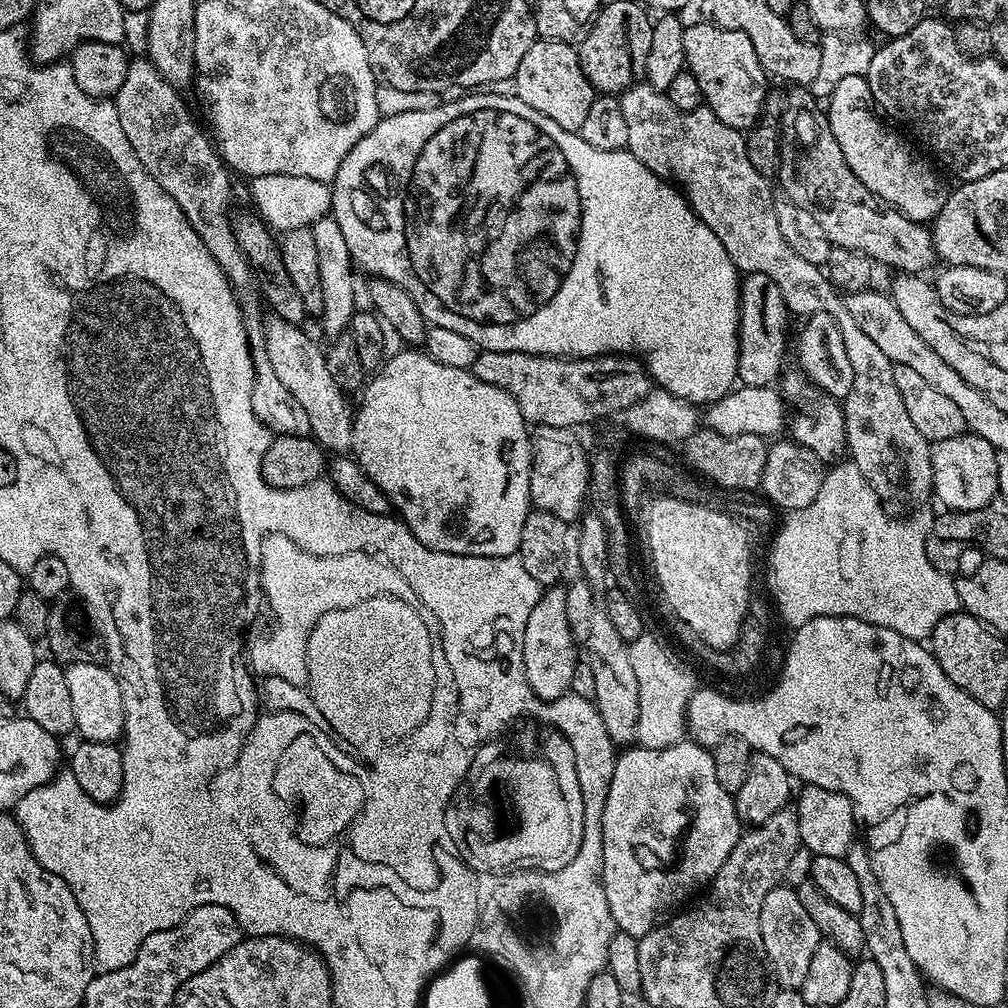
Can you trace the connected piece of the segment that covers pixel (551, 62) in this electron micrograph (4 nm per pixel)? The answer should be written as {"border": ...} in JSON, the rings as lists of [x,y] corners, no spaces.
{"border":[[[536,39],[530,50],[522,54],[515,79],[515,96],[526,102],[526,106],[538,110],[538,114],[546,114],[550,122],[558,122],[558,126],[567,132],[579,133],[582,121],[588,117],[590,106],[598,95],[582,70],[579,51],[566,42]]]}

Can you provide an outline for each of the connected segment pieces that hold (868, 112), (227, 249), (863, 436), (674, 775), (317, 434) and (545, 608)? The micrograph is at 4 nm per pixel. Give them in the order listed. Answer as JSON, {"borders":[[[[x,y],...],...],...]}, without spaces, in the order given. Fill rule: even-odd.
{"borders":[[[[867,75],[842,79],[842,82],[834,87],[832,96],[826,100],[826,111],[830,130],[834,130],[834,138],[838,138],[838,146],[842,149],[842,158],[846,158],[846,166],[850,166],[850,170],[854,170],[858,182],[862,182],[862,186],[866,186],[866,190],[875,194],[876,199],[896,208],[906,218],[921,222],[935,220],[942,210],[942,206],[948,201],[949,189],[944,188],[939,174],[898,133],[891,132],[883,124],[885,121],[874,111]]],[[[147,58],[129,59],[126,79],[122,82],[122,86],[118,86],[114,97],[120,129],[126,133],[126,138],[130,138],[130,146],[134,150],[138,162],[142,162],[142,166],[156,179],[158,186],[162,186],[162,190],[166,190],[166,194],[170,194],[170,198],[174,198],[178,202],[182,214],[190,222],[190,226],[194,226],[198,238],[204,243],[206,250],[210,250],[210,254],[218,262],[218,266],[223,270],[225,278],[228,279],[228,283],[232,285],[233,289],[241,290],[240,288],[248,288],[251,284],[253,287],[252,267],[246,254],[242,254],[242,250],[238,246],[238,238],[234,238],[232,229],[231,178],[233,179],[233,177],[224,161],[220,159],[220,153],[214,147],[209,133],[205,129],[204,133],[196,125],[191,110],[184,105],[184,100],[180,96],[183,95],[178,89],[170,82],[166,82],[166,78],[162,78],[162,74],[158,74],[158,70],[153,66],[151,60]]],[[[647,82],[633,83],[631,88],[619,93],[618,99],[630,133],[627,151],[632,152],[634,158],[638,158],[638,162],[646,165],[651,172],[683,191],[688,198],[688,205],[698,214],[698,218],[702,218],[702,222],[706,222],[706,226],[718,234],[718,242],[726,246],[734,266],[744,274],[757,272],[774,278],[778,290],[782,290],[782,298],[789,313],[825,312],[834,318],[834,322],[838,322],[838,330],[842,330],[842,342],[846,345],[846,354],[854,370],[854,386],[842,401],[844,439],[851,463],[858,466],[866,482],[870,482],[872,489],[885,501],[924,500],[927,496],[931,497],[934,489],[930,441],[914,430],[914,422],[910,422],[910,414],[906,414],[906,406],[898,395],[898,386],[894,386],[892,360],[886,358],[879,346],[859,328],[858,322],[854,322],[854,314],[850,314],[845,297],[838,291],[836,284],[828,279],[821,265],[806,262],[806,258],[794,254],[790,242],[782,238],[782,230],[778,230],[776,200],[768,185],[771,184],[769,177],[758,174],[758,170],[754,170],[750,163],[746,154],[745,133],[741,129],[726,126],[726,122],[722,122],[722,118],[718,118],[718,114],[706,106],[693,112],[678,110],[678,106],[674,106],[665,93],[654,91]]],[[[695,742],[671,744],[669,748],[625,747],[616,757],[603,807],[604,869],[600,880],[617,929],[637,938],[661,923],[663,912],[679,909],[687,896],[711,885],[742,835],[742,821],[736,812],[733,793],[722,790],[718,783],[711,751]]],[[[272,314],[263,321],[264,349],[274,366],[274,374],[282,381],[282,386],[294,394],[294,399],[305,408],[310,417],[310,433],[321,448],[332,454],[344,454],[352,446],[353,409],[348,409],[349,397],[334,382],[326,367],[325,349],[319,348],[303,331],[299,324],[286,322],[281,316]]],[[[545,587],[533,608],[532,615],[528,618],[527,647],[522,648],[521,661],[526,666],[528,681],[540,700],[557,700],[571,689],[577,679],[578,640],[566,614],[567,601],[568,594],[563,587]]]]}

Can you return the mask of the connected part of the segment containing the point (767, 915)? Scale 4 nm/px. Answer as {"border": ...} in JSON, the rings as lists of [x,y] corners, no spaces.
{"border":[[[777,886],[766,894],[760,911],[760,929],[762,930],[762,946],[772,964],[772,973],[776,975],[776,983],[781,989],[799,990],[802,982],[806,982],[806,973],[810,971],[810,958],[814,958],[814,950],[822,943],[818,926],[806,914],[802,902],[798,902],[795,887]]]}

